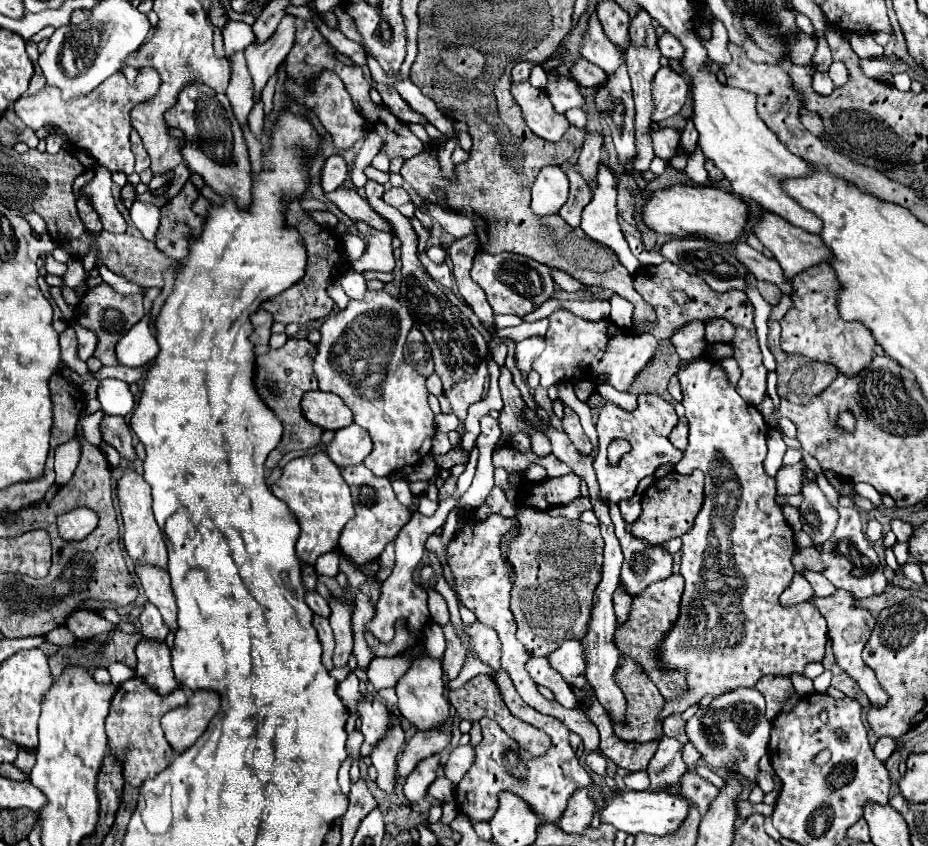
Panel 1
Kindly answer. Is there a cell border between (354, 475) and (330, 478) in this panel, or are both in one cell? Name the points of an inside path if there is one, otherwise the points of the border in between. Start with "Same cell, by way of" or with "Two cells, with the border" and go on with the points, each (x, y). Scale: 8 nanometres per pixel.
Two cells, with the border (338, 551), (340, 534), (344, 526), (355, 516), (351, 492), (348, 484), (342, 478), (341, 469)

